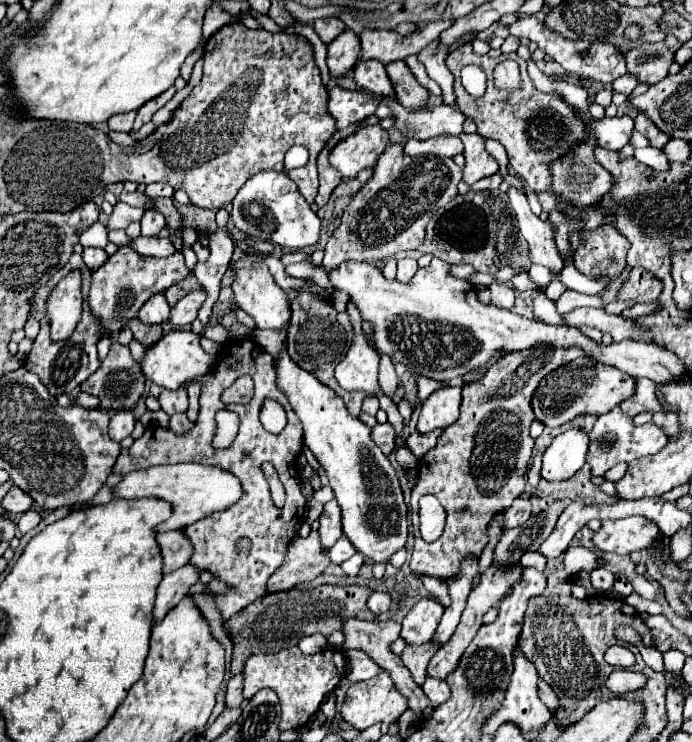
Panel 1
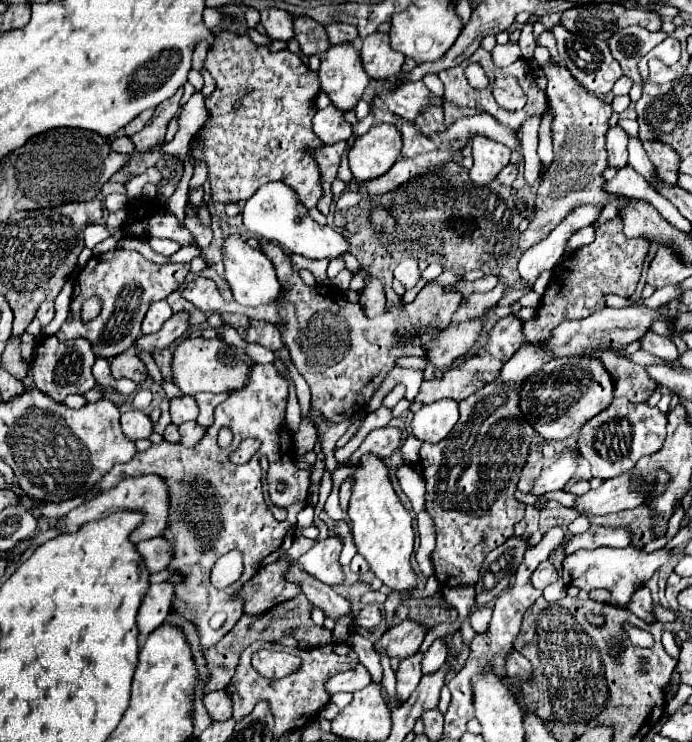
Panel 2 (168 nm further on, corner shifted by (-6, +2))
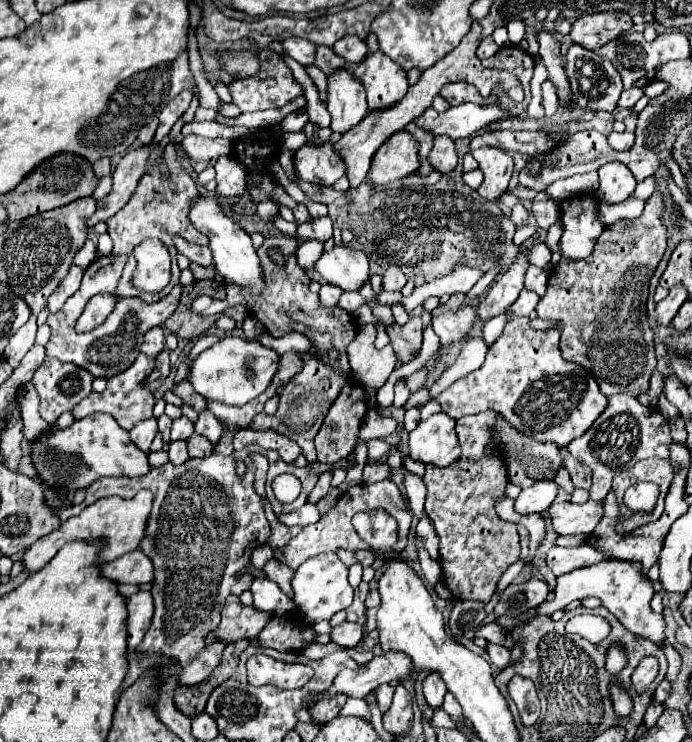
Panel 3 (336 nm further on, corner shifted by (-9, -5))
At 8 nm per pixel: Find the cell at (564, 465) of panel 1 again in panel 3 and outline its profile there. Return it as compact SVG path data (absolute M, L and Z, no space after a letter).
M542 480L534 482L534 486L524 488L520 496L516 498L514 508L520 514L532 514L532 512L546 512L550 504L554 502L558 494L558 484L554 480Z

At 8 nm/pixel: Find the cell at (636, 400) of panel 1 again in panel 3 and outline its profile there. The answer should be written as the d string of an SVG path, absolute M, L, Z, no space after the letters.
M654 192L644 206L644 212L638 218L618 220L608 226L596 242L594 252L584 260L560 260L560 264L550 272L548 290L540 298L536 312L542 320L558 320L560 332L560 352L568 362L580 364L590 374L594 374L596 382L604 396L610 394L642 394L650 388L650 376L656 368L654 356L654 332L646 318L646 298L648 298L648 282L654 274L664 250L666 250L666 234L668 228L664 224L664 198L660 192Z

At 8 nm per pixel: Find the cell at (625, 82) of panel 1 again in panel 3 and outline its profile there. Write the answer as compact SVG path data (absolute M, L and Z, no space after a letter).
M630 88L630 90L622 90L622 96L618 100L620 108L632 108L640 98L644 96L642 88Z

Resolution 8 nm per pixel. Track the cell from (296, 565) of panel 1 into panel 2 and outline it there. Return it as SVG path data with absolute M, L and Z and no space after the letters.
M279 561L261 567L255 577L247 581L241 591L235 593L235 597L243 603L243 613L263 615L275 605L289 601L299 593L299 587L283 579L283 571L287 571L287 565L291 563L293 561Z

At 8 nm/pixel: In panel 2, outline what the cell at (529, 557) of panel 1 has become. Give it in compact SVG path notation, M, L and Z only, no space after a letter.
M543 561L535 571L533 571L533 577L531 577L531 585L535 589L545 589L547 585L551 585L553 581L557 581L559 573L555 569L555 565L551 561Z

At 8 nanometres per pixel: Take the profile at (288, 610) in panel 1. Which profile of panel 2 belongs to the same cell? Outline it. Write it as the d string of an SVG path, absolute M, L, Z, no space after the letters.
M297 595L295 599L287 601L287 603L281 603L279 607L273 607L269 613L261 615L261 617L253 617L253 615L243 615L237 625L215 645L211 647L211 651L207 651L207 669L209 669L209 681L205 683L203 687L203 693L209 693L209 691L217 691L217 689L223 689L231 677L233 677L233 671L239 663L239 655L245 647L249 647L253 641L277 641L281 637L295 637L297 641L309 641L313 645L325 645L325 633L319 633L319 627L311 621L311 605L307 603L307 599L303 599L303 595Z

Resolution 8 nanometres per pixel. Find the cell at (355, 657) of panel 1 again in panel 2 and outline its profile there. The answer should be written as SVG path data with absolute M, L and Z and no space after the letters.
M359 663L359 667L351 669L351 671L343 671L343 673L337 673L333 677L327 679L325 683L325 691L329 697L333 697L335 693L339 691L349 691L349 693L355 693L363 687L367 687L367 683L371 683L371 675L369 671Z

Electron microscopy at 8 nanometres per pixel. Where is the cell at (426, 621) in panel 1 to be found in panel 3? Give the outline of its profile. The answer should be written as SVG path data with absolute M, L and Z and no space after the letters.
M390 650L390 652L384 652L384 654L380 654L380 656L374 656L374 658L372 658L368 664L364 664L360 670L342 670L342 672L336 676L334 684L330 686L330 690L328 690L326 694L320 694L318 698L334 696L334 694L338 694L338 692L344 692L344 694L348 694L348 696L352 696L352 698L364 698L368 692L372 692L372 690L378 688L380 684L386 684L386 682L392 682L392 680L406 680L410 674L412 674L412 670L410 670L410 658L406 658L406 654L402 654L402 652Z

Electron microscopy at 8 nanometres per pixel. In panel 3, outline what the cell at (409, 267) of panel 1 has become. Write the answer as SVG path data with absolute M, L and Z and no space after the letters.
M388 268L384 274L384 280L382 280L384 290L402 290L406 282L408 282L406 274L400 272L398 268Z

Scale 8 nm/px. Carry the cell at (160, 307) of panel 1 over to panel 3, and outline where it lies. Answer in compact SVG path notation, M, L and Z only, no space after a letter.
M154 326L154 330L144 334L144 342L142 342L142 352L146 356L154 356L164 348L164 328L162 326Z

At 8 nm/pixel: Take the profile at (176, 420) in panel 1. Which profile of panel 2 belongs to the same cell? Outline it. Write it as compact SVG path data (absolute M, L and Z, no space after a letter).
M187 421L179 427L179 433L181 433L181 445L195 447L203 439L205 427L201 427L197 421Z

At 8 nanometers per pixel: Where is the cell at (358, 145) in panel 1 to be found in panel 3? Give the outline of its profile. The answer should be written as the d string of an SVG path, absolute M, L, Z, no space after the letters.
M400 130L390 136L390 142L384 142L378 148L378 154L374 154L368 180L376 186L388 186L390 182L412 174L418 166L418 144L406 130Z

